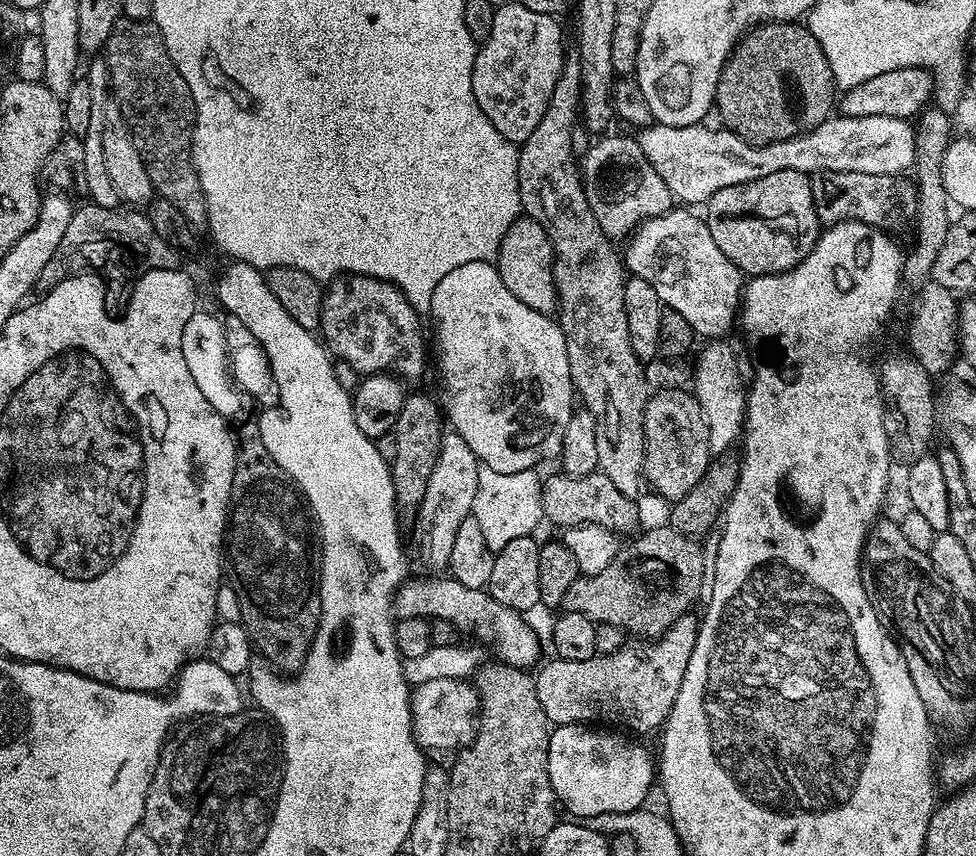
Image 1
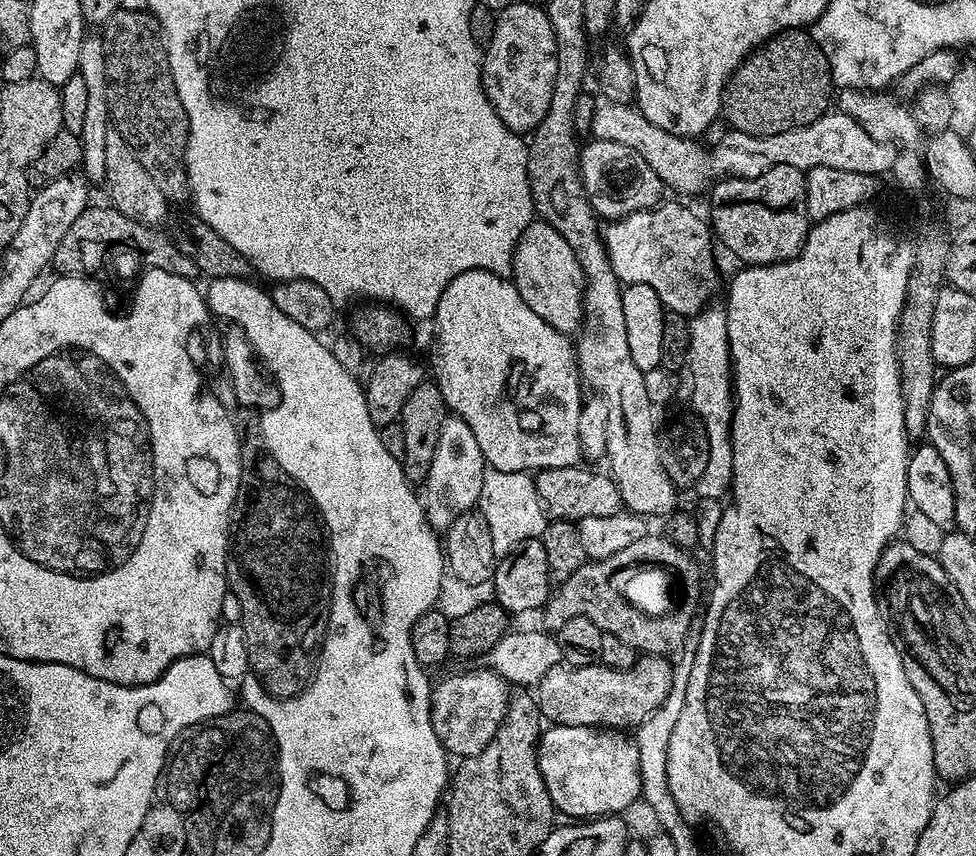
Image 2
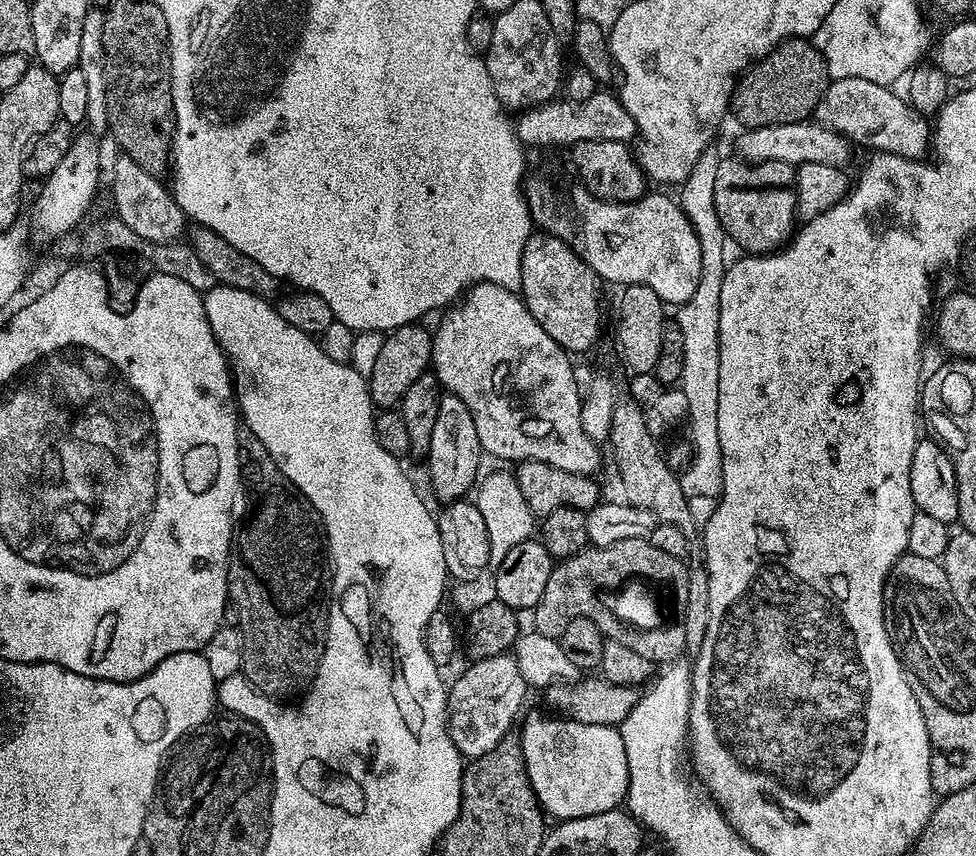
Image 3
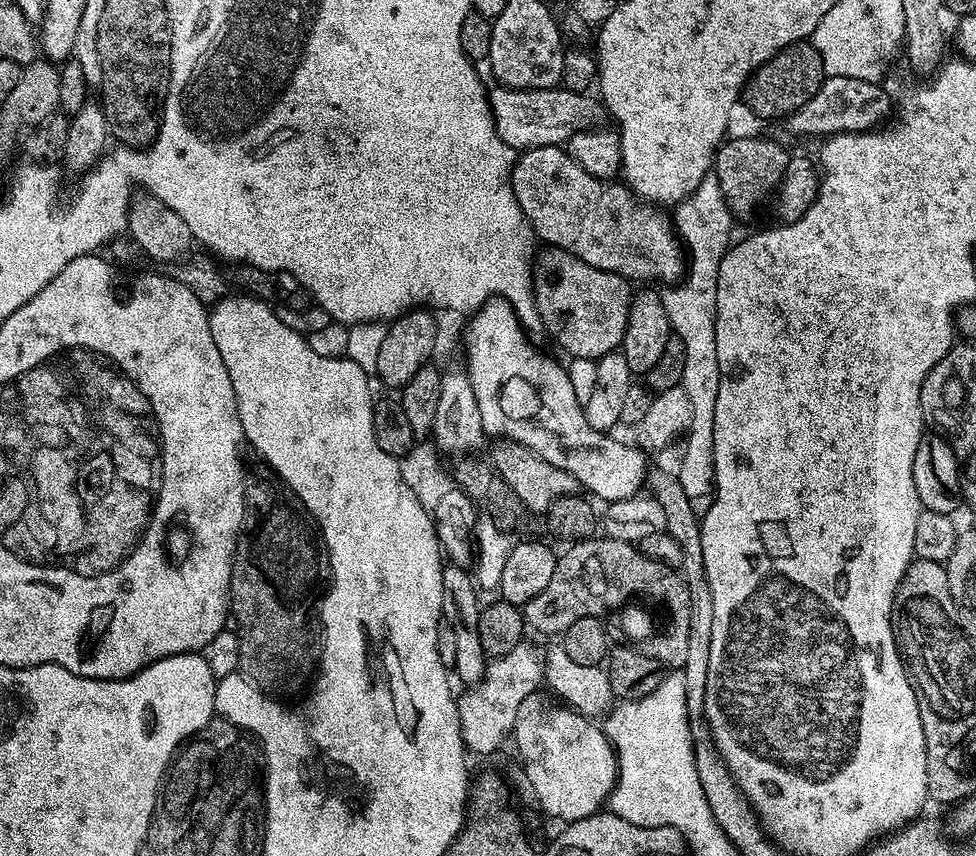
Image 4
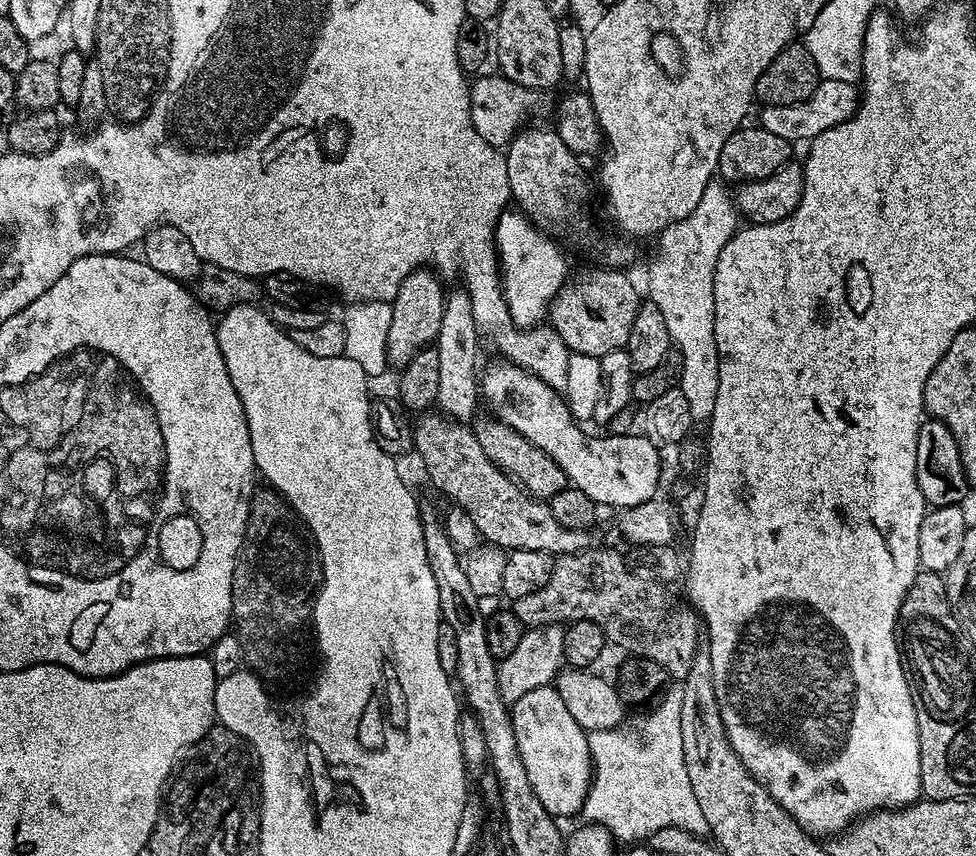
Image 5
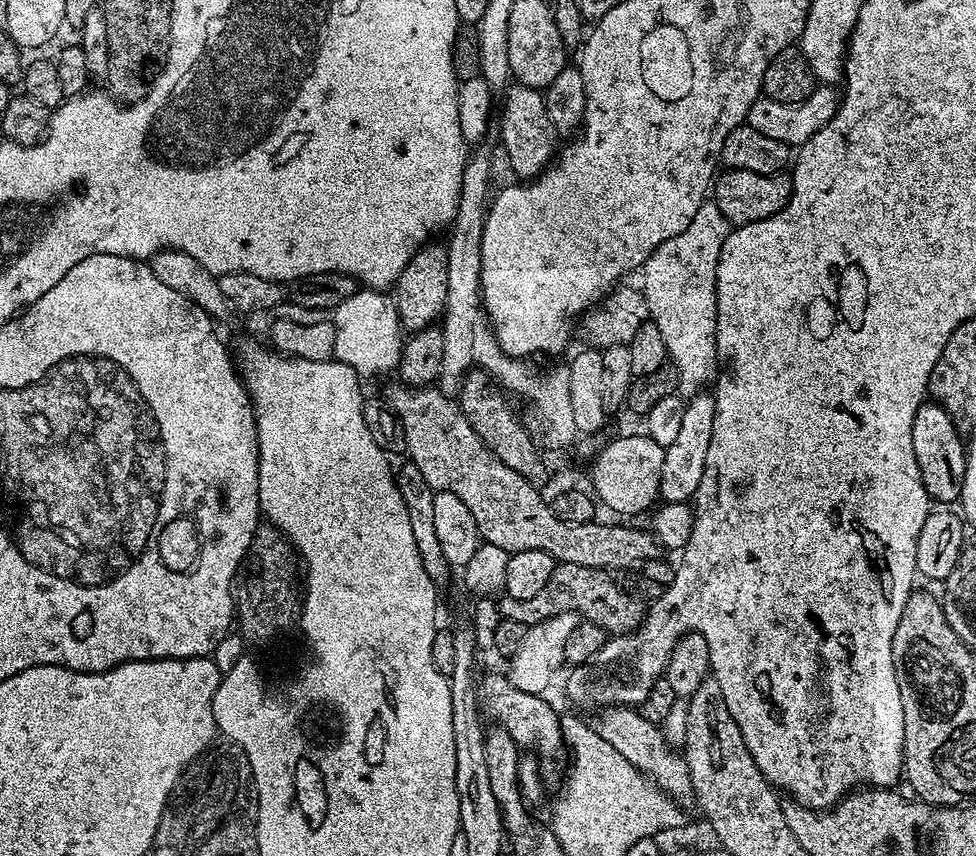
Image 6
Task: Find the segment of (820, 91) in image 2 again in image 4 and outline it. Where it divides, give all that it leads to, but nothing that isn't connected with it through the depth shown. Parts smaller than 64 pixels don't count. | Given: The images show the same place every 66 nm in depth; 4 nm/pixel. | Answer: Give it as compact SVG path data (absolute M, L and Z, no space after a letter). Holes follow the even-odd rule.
M801 42L786 46L774 58L764 63L744 85L742 93L743 103L748 103L748 108L756 116L764 120L776 120L786 118L798 106L806 106L825 80L822 58L818 50L810 42Z

